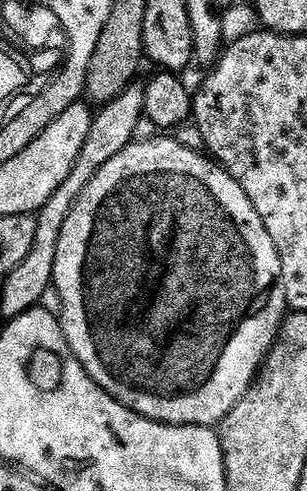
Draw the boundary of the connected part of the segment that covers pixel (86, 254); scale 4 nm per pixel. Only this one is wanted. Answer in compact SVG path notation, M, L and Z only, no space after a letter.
M146 138L141 141L143 144L127 144L87 182L84 191L72 204L60 232L52 288L54 292L58 291L58 300L62 303L60 323L72 354L82 363L86 373L114 400L119 400L137 416L158 424L218 426L246 399L268 357L275 351L282 322L288 315L286 295L280 287L280 258L276 254L276 246L272 246L272 234L268 234L260 214L256 214L240 182L233 180L226 169L209 155L201 151L193 152L174 140L160 139Z

